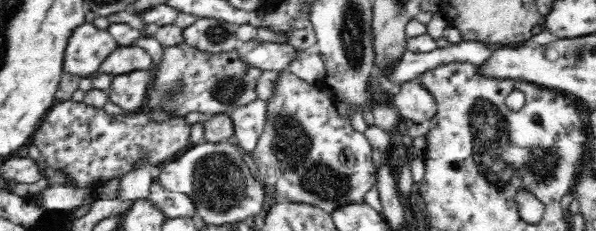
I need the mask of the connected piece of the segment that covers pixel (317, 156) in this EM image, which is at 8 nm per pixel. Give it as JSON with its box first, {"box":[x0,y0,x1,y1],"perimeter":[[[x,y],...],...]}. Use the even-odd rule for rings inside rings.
{"box":[252,71,377,214],"perimeter":[[[289,71],[280,73],[276,84],[272,83],[272,98],[266,100],[266,124],[252,156],[261,178],[276,188],[282,200],[311,204],[330,214],[347,204],[364,203],[364,194],[377,183],[376,166],[372,162],[373,148],[366,134],[354,130],[350,119],[338,113],[334,104],[336,98],[328,93],[329,86],[322,92]]]}

